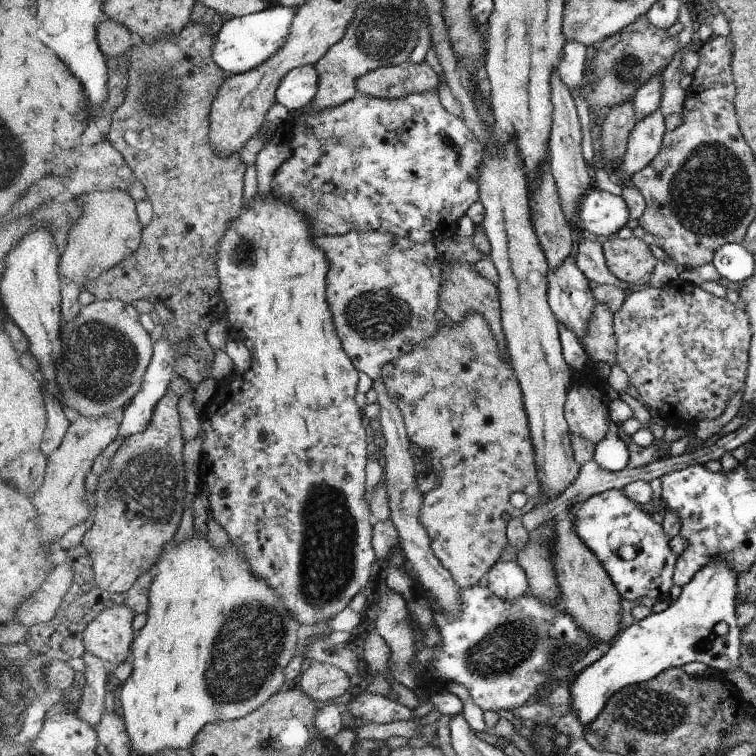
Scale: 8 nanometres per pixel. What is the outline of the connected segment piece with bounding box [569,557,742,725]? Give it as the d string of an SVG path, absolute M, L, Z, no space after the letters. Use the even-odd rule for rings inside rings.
M714 557L693 576L692 581L682 587L680 596L677 600L671 601L666 610L660 613L650 613L650 616L644 620L634 622L631 626L626 627L620 636L612 642L608 652L599 660L584 667L571 682L569 688L572 697L571 705L578 720L583 725L590 725L597 720L614 693L624 689L625 686L652 681L654 677L664 673L666 669L684 666L684 664L694 661L704 662L708 668L719 670L722 674L727 670L738 668L738 661L740 661L742 654L742 628L739 626L736 613L739 594L738 580L737 572L727 563L726 559ZM722 620L728 624L729 631L725 636L718 636L714 632L714 625Z

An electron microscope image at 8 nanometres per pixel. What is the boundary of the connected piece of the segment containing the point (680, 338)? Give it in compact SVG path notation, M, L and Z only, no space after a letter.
M674 279L672 282L662 286L662 288L646 286L643 290L638 290L638 292L627 296L622 307L613 314L613 329L617 340L617 365L628 375L632 386L640 393L641 400L650 409L662 413L662 419L672 424L695 425L699 420L704 420L704 418L710 418L710 420L718 418L724 412L728 400L742 388L742 382L747 377L746 366L749 366L748 350L752 348L750 338L753 338L753 327L749 321L749 314L744 312L744 308L742 310L736 308L736 305L728 301L726 297L716 297L704 291L699 285L689 283L683 279Z

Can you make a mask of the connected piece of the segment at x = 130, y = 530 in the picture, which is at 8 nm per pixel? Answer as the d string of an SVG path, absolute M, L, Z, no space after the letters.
M170 390L160 401L151 427L143 433L125 440L112 466L100 478L96 491L98 505L94 509L93 527L86 532L83 540L95 560L96 583L104 590L124 594L131 591L143 574L156 568L181 529L187 511L186 466L184 466L184 446L187 440L180 418L180 395Z

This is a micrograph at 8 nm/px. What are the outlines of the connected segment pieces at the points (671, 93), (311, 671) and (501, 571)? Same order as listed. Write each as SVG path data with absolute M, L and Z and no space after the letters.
M679 50L673 60L663 70L663 95L661 98L660 110L664 115L671 115L674 112L682 112L687 91L680 86L680 79L683 78L684 68L682 67L682 50Z
M316 661L302 674L297 687L319 705L344 696L351 688L350 678L340 667Z
M514 559L493 566L487 574L487 582L487 587L503 601L522 598L529 592L525 570Z

